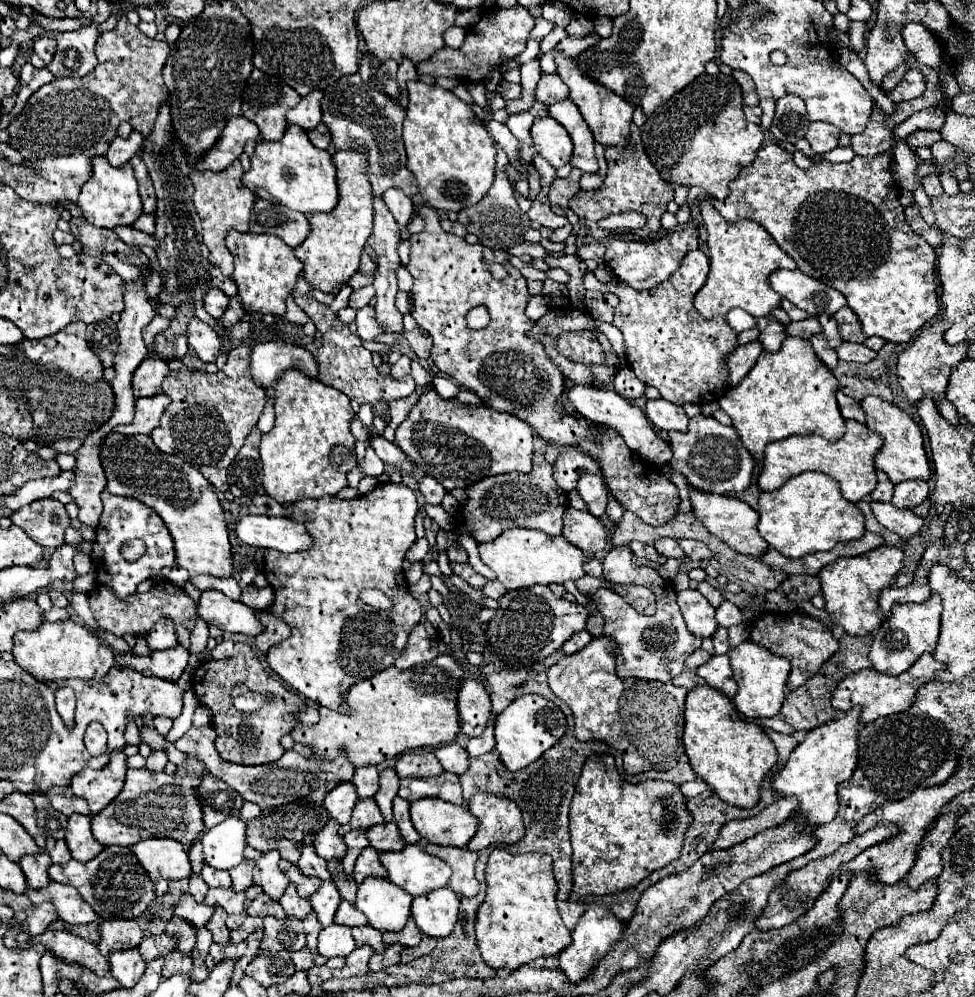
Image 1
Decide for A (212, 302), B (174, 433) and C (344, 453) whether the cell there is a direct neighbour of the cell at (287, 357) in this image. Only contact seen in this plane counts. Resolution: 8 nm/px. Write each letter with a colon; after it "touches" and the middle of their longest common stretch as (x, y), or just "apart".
A: apart
B: touches (251, 372)
C: touches (295, 369)

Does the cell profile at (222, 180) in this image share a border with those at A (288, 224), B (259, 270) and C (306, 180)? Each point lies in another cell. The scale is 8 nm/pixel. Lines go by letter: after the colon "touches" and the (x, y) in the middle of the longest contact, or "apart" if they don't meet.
A: touches (250, 214)
B: touches (229, 250)
C: touches (243, 184)

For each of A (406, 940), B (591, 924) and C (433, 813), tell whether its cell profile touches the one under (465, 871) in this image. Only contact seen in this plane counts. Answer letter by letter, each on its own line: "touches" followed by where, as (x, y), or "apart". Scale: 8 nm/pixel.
A: apart
B: apart
C: touches (444, 845)

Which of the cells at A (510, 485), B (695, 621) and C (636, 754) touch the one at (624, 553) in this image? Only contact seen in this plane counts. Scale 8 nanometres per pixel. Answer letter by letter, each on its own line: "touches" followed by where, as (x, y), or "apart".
A: apart
B: touches (684, 619)
C: touches (629, 677)

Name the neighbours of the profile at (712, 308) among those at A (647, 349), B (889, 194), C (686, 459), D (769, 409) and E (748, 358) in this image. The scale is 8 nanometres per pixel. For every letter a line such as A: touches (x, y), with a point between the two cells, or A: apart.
A: touches (698, 291)
B: touches (758, 224)
C: apart
D: apart
E: apart

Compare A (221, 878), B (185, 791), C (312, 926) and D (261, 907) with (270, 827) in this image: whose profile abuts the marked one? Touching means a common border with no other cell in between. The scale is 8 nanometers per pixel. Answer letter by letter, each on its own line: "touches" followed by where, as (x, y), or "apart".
A: apart
B: apart
C: apart
D: apart

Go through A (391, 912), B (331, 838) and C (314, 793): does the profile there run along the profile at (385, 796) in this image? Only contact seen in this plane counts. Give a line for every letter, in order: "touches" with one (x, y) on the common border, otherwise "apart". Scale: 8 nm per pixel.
A: apart
B: apart
C: apart

